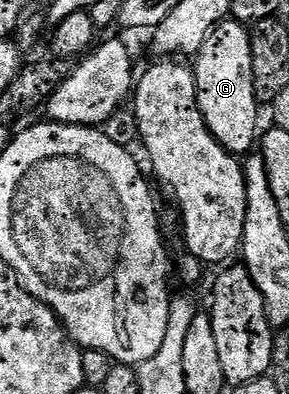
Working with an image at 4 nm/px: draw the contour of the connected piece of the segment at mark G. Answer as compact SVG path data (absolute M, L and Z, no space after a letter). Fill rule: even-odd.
M227 19L218 24L214 32L209 33L202 49L196 55L198 65L193 66L194 78L198 81L198 106L202 109L202 118L206 126L212 131L215 139L222 144L229 153L246 155L255 148L260 137L258 129L258 108L260 102L254 90L254 72L252 71L252 47L247 26L241 21Z

